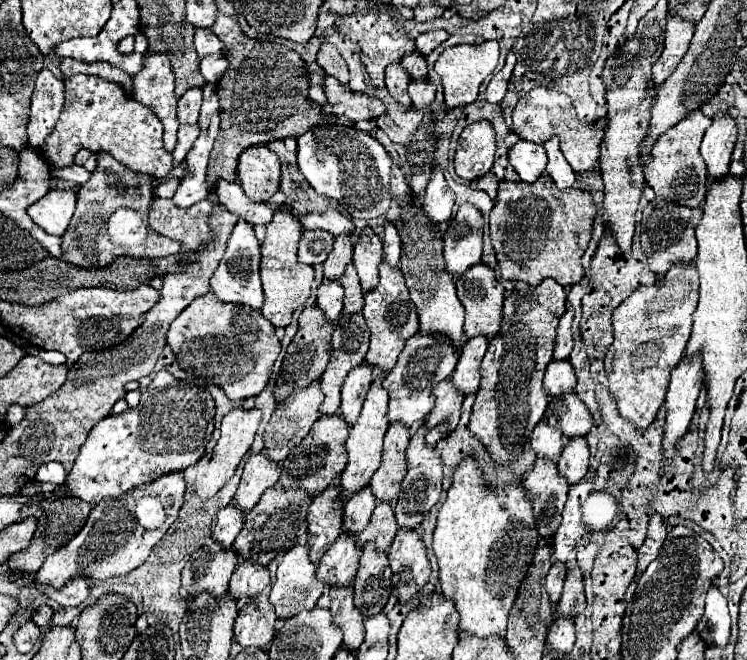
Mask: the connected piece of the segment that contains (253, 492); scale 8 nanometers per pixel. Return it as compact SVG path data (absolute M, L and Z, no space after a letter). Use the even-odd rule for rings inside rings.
M262 453L250 455L244 465L238 491L234 495L236 505L242 507L242 511L250 511L258 503L262 491L276 485L278 477L280 477L280 465L276 461L268 459Z

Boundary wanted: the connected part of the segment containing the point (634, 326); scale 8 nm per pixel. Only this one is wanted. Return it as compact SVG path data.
M676 263L660 281L654 285L638 287L628 299L624 299L614 311L614 343L606 355L606 373L610 381L610 391L618 403L618 411L624 419L632 421L640 429L648 427L664 403L664 391L668 389L668 379L676 363L684 357L686 343L692 329L692 313L698 303L698 275L694 263Z

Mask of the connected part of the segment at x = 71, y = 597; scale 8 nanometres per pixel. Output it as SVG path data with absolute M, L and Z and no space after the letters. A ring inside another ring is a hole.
M72 579L70 583L66 583L64 587L60 587L60 591L52 591L50 587L40 587L50 599L58 601L60 605L80 605L90 593L88 593L88 581L86 579Z

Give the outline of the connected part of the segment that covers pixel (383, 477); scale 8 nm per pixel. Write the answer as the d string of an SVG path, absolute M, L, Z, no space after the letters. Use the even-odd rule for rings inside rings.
M390 423L386 439L382 465L370 479L370 487L378 501L396 501L400 493L400 483L406 475L406 447L410 441L410 429L404 423Z

